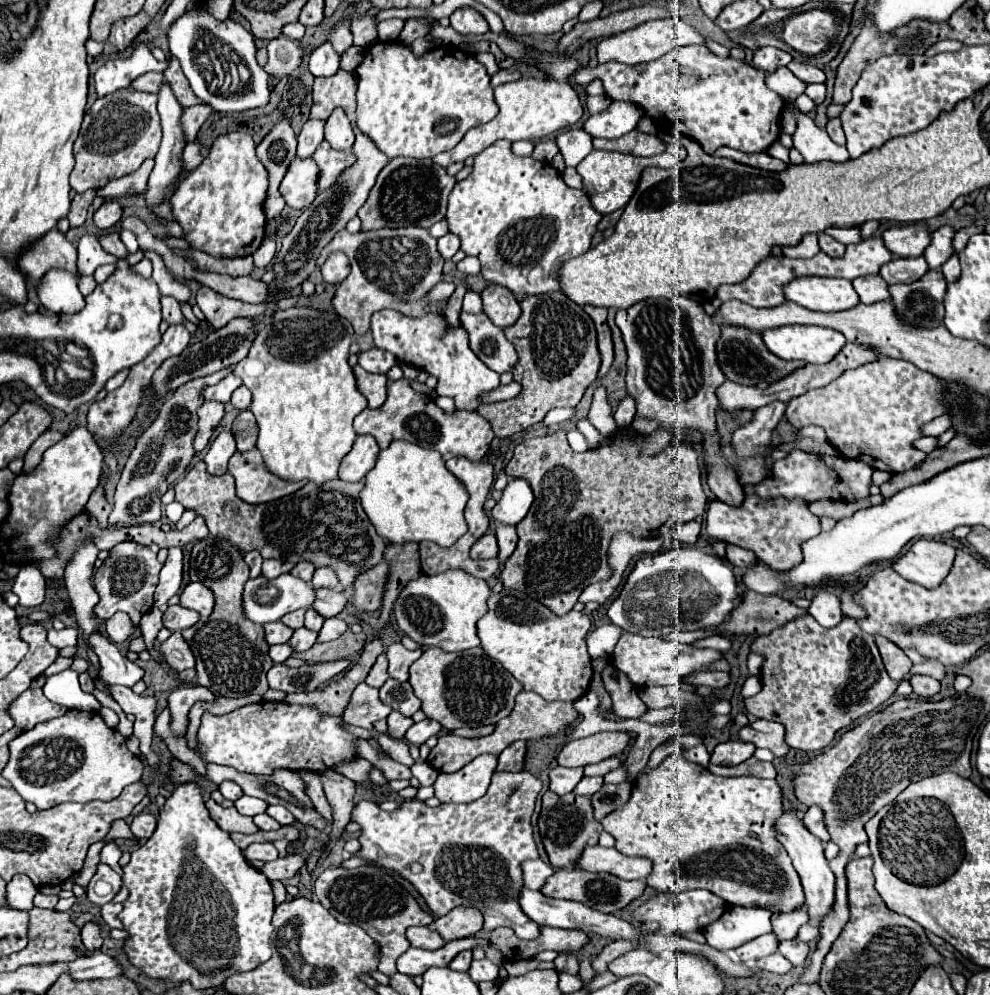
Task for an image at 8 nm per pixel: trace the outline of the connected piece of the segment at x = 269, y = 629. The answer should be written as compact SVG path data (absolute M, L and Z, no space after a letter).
M280 620L272 622L272 624L264 624L264 630L266 630L266 642L268 644L286 644L294 632L286 624L282 624Z

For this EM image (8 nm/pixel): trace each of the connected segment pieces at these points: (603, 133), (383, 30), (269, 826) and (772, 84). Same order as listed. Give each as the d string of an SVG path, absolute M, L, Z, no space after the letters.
M612 102L612 110L590 116L584 130L594 138L618 138L638 124L638 106L632 102Z
M398 18L380 22L378 24L378 36L380 36L380 40L382 42L394 42L400 36L402 26L404 26L404 20L398 20Z
M258 814L258 816L254 816L254 824L256 824L260 830L278 830L278 828L280 828L280 824L278 824L274 818L270 818L268 814Z
M778 68L776 72L766 74L766 86L788 100L796 100L806 88L806 84L798 80L788 68Z

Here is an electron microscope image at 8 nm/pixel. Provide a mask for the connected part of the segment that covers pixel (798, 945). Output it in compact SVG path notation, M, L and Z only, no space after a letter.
M784 940L778 946L778 952L792 964L792 966L804 966L810 950L808 944L800 942L800 940Z

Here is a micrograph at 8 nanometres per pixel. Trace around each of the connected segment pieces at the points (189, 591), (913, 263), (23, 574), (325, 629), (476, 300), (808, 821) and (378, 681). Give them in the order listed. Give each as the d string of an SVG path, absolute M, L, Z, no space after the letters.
M190 582L190 584L184 586L184 590L180 594L180 606L196 610L202 618L208 618L210 612L212 612L212 608L214 608L212 590L208 590L200 582Z
M918 256L918 258L894 258L880 268L880 276L888 284L910 284L910 282L918 280L920 276L924 276L926 270L928 270L928 264L922 256Z
M22 566L12 592L20 598L20 606L30 606L36 608L44 602L44 594L46 594L46 578L40 574L40 570L36 566Z
M326 618L324 626L318 632L318 642L330 642L338 636L342 636L348 630L348 624L340 618Z
M472 290L466 292L466 296L464 296L464 312L470 312L470 314L480 314L482 312L482 300L480 300L478 292L472 292Z
M812 806L808 808L808 812L804 814L804 826L808 828L808 832L812 832L814 836L818 836L824 844L830 840L826 828L824 828L824 816L822 816L822 810L818 806Z
M380 654L378 660L376 660L376 664L372 666L372 670L370 670L368 676L366 676L366 684L368 684L368 686L374 686L374 688L380 688L380 686L388 680L386 668L388 668L386 654Z

